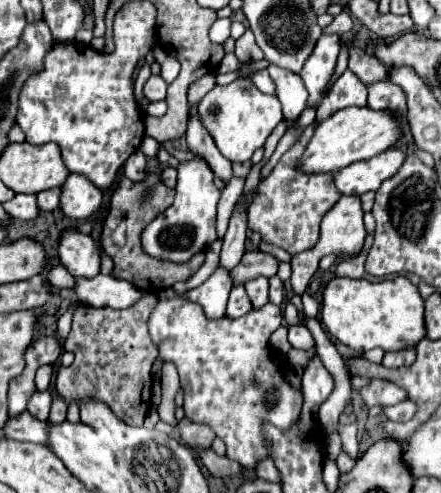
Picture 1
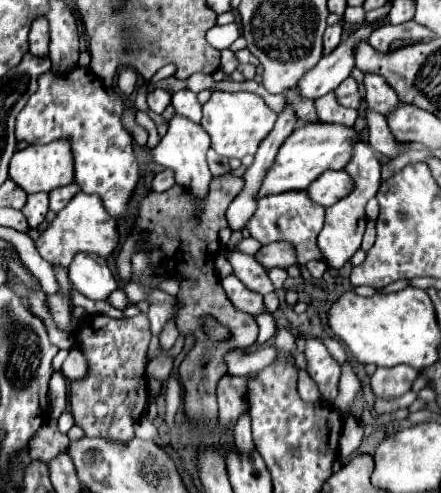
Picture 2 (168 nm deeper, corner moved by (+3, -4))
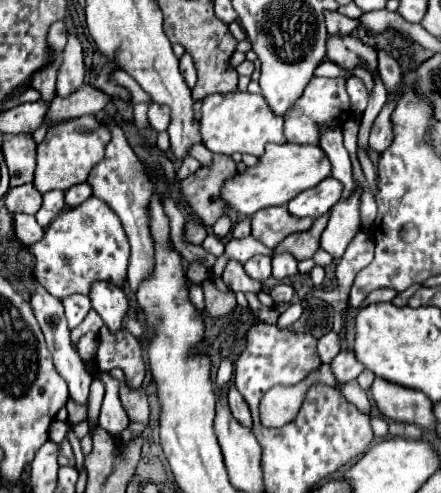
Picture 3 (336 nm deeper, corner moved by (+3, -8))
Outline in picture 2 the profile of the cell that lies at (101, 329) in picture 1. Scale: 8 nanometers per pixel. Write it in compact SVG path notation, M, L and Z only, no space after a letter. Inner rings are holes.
M144 314L114 320L108 316L86 318L78 332L76 342L88 360L88 376L72 382L70 410L76 424L90 438L110 438L126 444L134 438L134 422L144 414L148 404L148 384L144 378L144 358L150 344L150 322Z

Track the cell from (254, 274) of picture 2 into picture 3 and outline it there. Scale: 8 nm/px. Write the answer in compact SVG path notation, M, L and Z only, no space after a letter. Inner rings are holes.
M254 256L244 264L244 270L250 278L266 282L270 278L270 256Z

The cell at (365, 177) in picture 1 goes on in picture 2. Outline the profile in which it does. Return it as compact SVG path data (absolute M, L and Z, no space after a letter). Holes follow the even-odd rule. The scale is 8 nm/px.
M340 170L340 172L324 172L324 176L316 178L314 184L306 188L306 194L312 202L328 208L342 200L352 190L352 178Z

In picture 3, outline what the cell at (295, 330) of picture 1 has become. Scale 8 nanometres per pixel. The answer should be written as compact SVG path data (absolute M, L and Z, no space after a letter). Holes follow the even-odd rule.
M342 350L340 354L334 356L334 360L330 362L330 368L332 368L332 374L336 378L338 392L342 392L342 386L348 384L350 380L354 380L364 370L364 366L354 358L354 354L346 352L346 350Z

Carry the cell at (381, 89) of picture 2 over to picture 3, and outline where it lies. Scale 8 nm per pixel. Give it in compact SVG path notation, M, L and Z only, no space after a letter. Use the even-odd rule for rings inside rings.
M386 102L384 108L380 110L380 114L376 116L374 124L372 124L372 132L370 132L370 148L376 150L378 154L382 154L390 144L392 144L392 112L394 112L394 102Z

